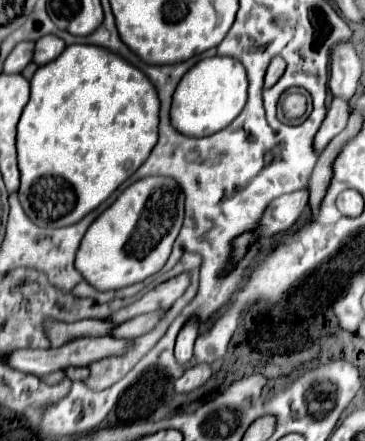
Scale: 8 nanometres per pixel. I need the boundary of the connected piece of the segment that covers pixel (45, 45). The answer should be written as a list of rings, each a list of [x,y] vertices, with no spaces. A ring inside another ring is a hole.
[[[45,35],[43,39],[39,39],[39,41],[35,43],[33,61],[35,61],[37,65],[45,65],[45,63],[57,59],[57,57],[63,53],[65,47],[67,47],[65,41],[59,39],[57,35]]]

